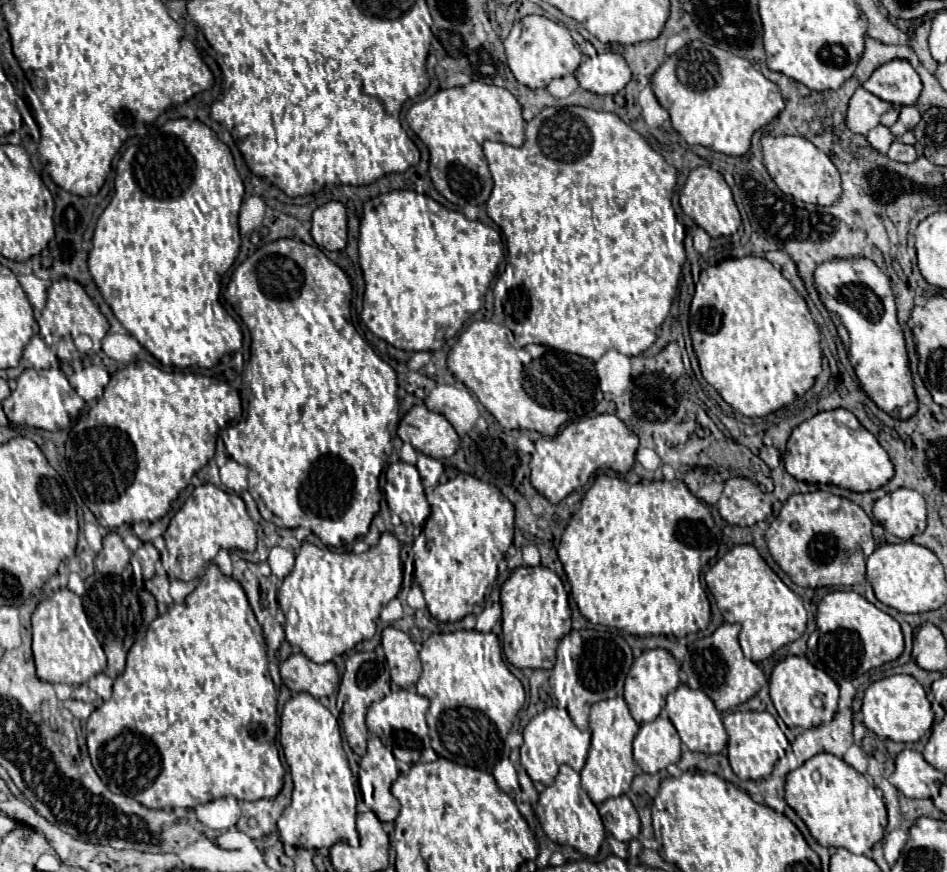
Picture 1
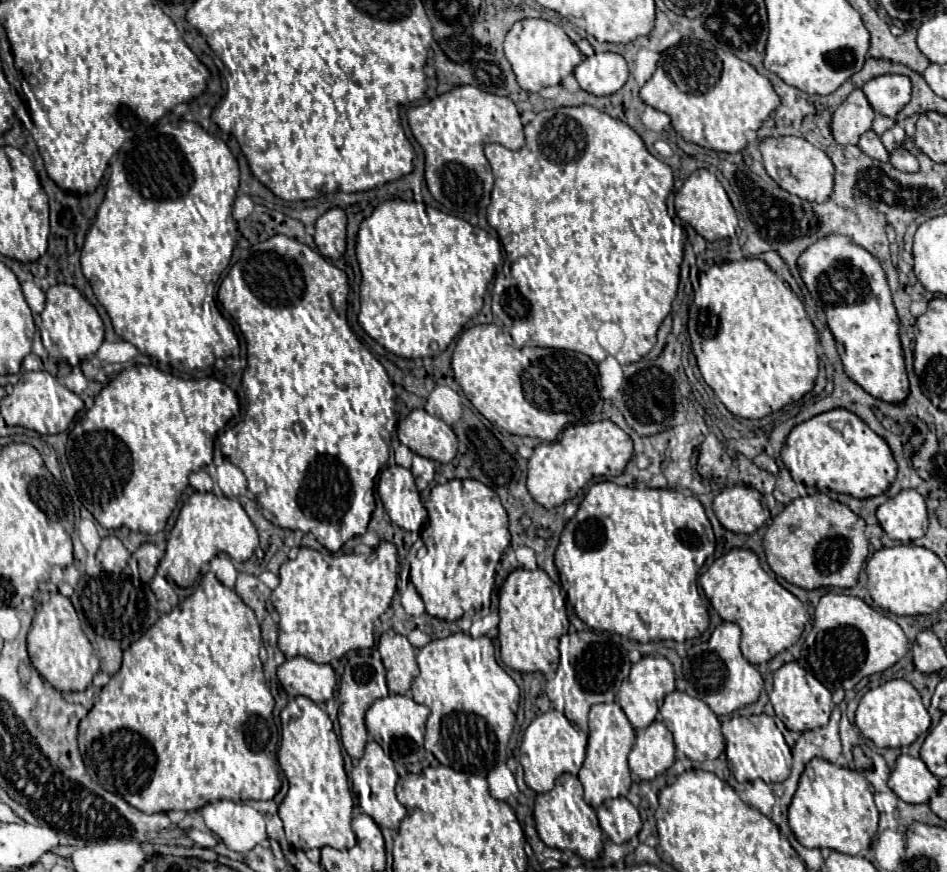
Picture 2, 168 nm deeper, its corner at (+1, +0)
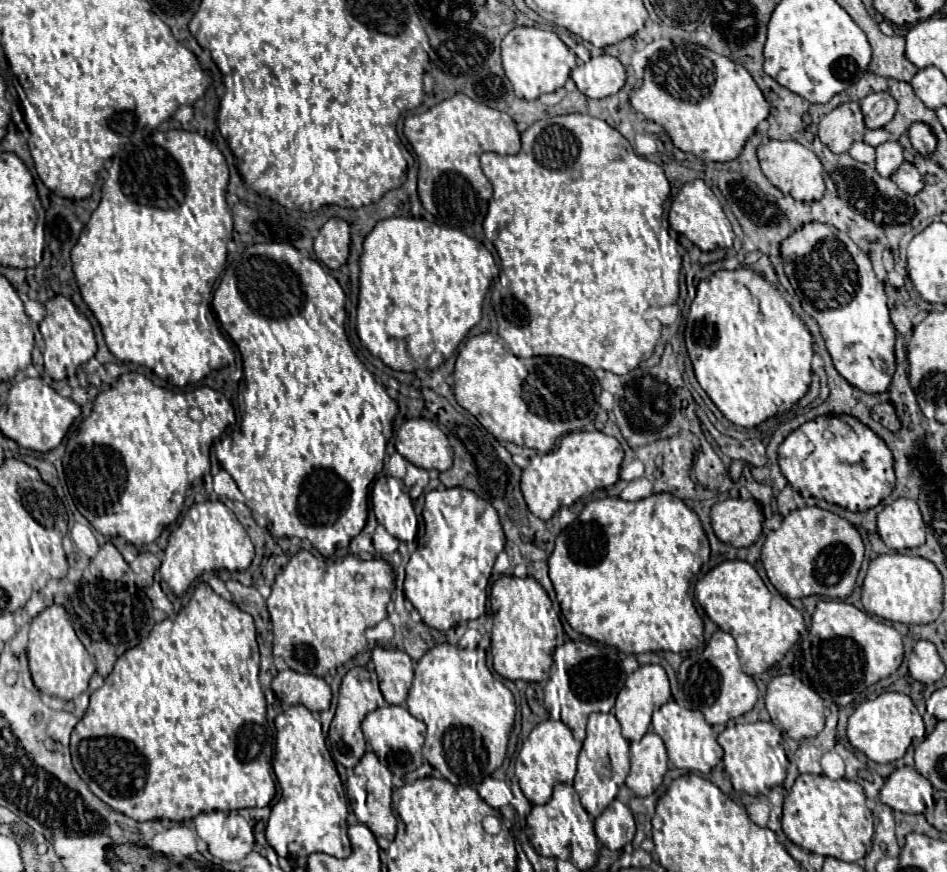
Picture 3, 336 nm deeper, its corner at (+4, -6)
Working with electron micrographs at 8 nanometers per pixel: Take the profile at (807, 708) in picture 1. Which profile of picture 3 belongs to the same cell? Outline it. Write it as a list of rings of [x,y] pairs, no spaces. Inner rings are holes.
[[[780,674],[772,678],[766,690],[766,708],[772,722],[794,740],[816,736],[824,728],[824,700],[792,674]]]

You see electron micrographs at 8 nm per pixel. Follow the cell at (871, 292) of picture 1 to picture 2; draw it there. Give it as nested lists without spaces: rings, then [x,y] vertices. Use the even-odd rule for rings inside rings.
[[[829,234],[803,250],[797,266],[811,298],[823,304],[845,374],[879,400],[903,402],[909,396],[909,382],[899,342],[899,318],[879,260],[851,238]]]

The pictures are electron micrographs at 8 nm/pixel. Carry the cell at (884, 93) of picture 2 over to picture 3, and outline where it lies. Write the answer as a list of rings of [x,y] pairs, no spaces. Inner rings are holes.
[[[874,92],[860,100],[860,108],[868,128],[882,128],[894,118],[898,102],[890,92]]]

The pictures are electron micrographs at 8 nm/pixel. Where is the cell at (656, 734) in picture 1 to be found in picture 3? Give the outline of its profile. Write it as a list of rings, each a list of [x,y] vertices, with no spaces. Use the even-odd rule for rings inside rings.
[[[648,732],[640,742],[630,742],[632,768],[626,778],[626,786],[636,796],[652,794],[668,770],[668,754],[662,738],[656,732]]]

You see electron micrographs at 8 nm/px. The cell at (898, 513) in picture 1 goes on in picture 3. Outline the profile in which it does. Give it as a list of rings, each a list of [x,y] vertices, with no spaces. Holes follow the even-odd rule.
[[[898,498],[878,514],[878,534],[892,550],[916,548],[924,544],[926,524],[920,508],[910,498]]]

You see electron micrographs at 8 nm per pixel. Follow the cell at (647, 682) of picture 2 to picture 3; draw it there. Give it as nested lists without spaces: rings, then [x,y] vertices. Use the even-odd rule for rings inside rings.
[[[646,664],[646,666],[640,666],[636,672],[632,672],[626,678],[626,684],[620,690],[614,706],[614,714],[622,726],[622,736],[626,740],[640,740],[650,728],[652,712],[662,704],[666,704],[668,698],[670,698],[670,682],[668,682],[666,670],[660,664]]]

